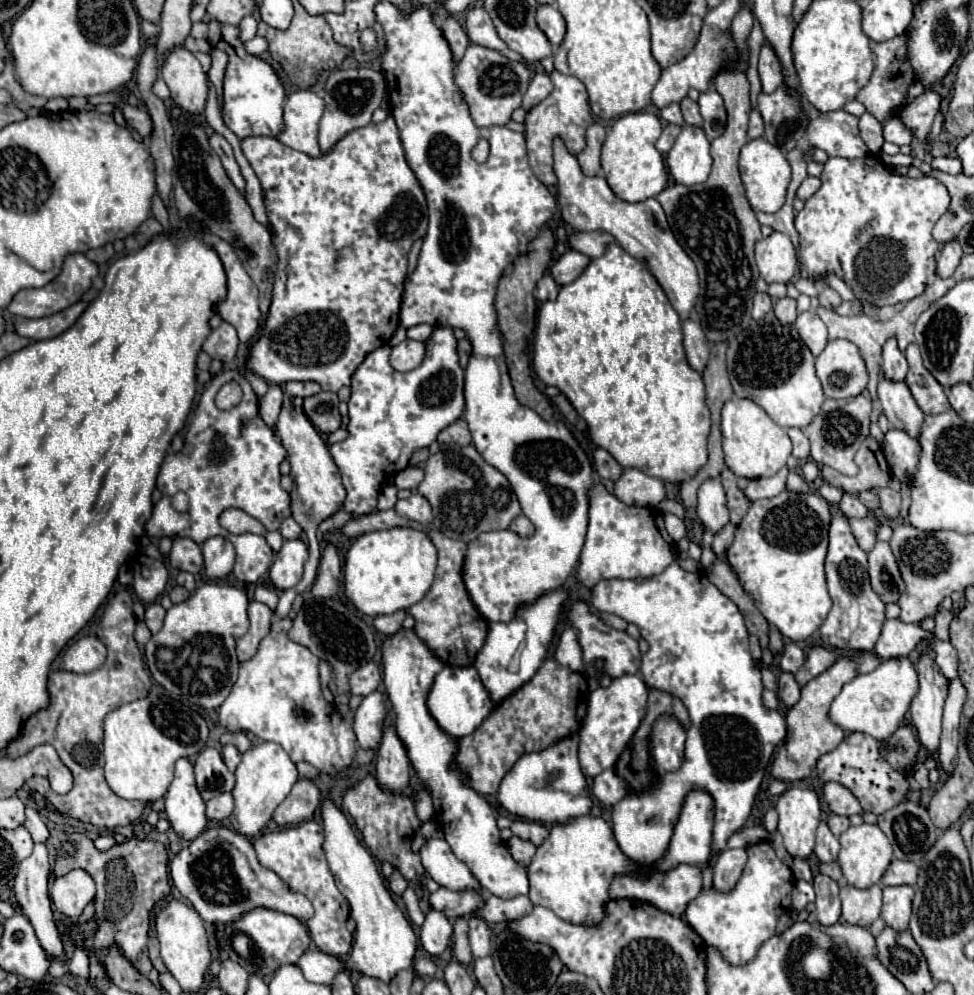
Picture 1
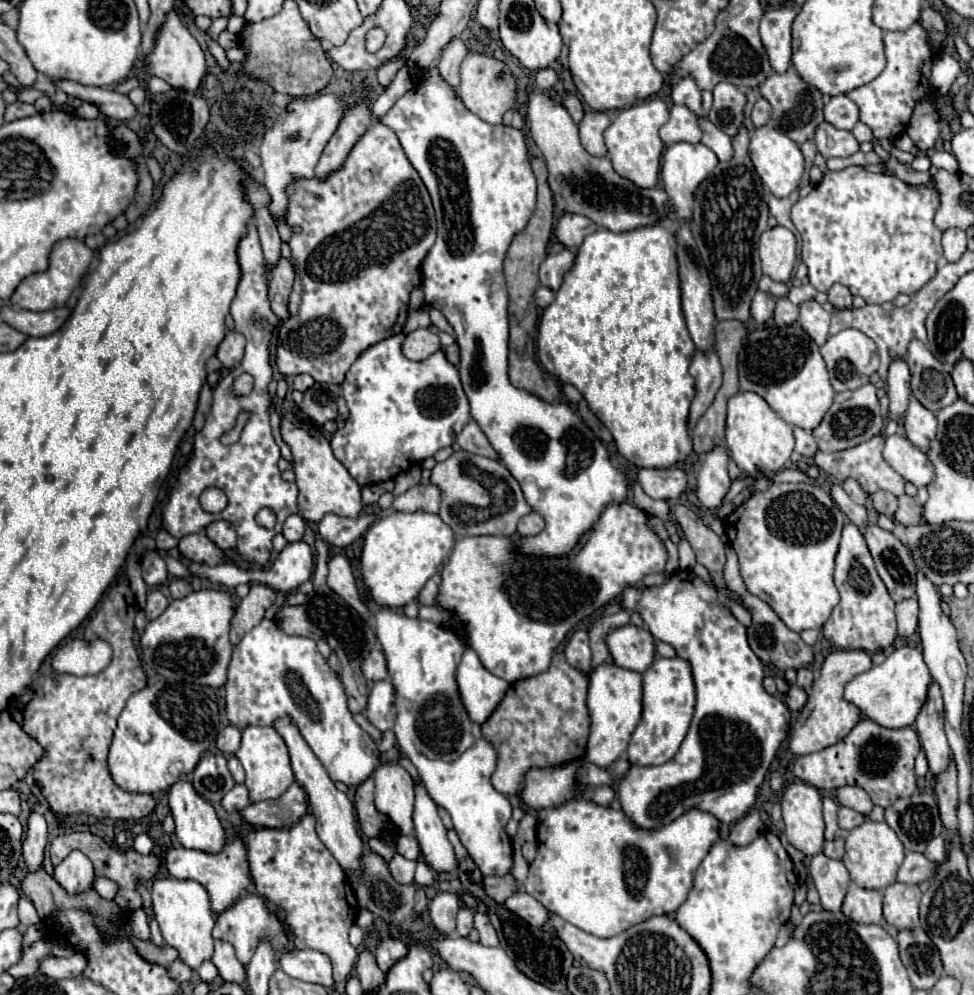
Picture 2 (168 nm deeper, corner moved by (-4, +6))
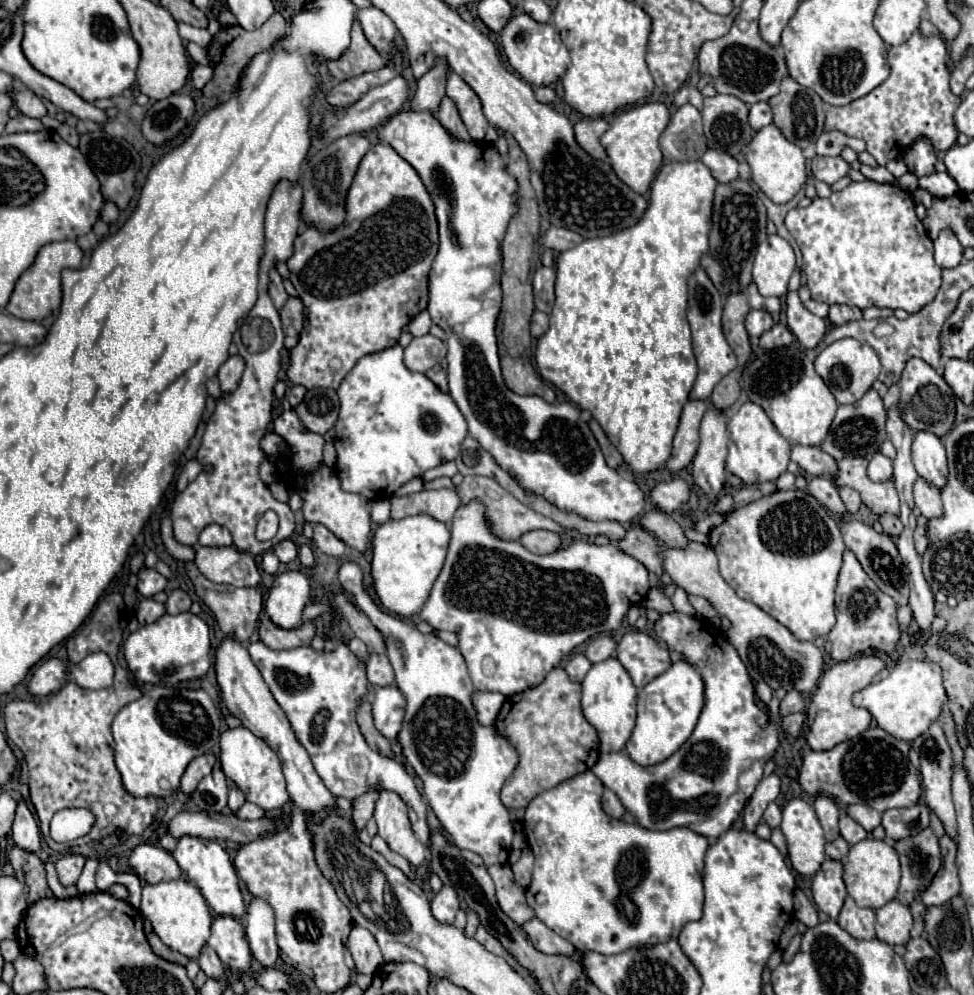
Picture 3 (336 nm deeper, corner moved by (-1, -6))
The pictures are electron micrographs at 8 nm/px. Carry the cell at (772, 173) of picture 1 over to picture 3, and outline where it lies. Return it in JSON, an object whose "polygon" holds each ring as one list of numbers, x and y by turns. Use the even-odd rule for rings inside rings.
{"polygon":[[773,124,761,128,757,136,749,142,745,150,745,160,751,166,753,182,761,188,761,192,771,198,775,204,787,204,801,190,807,180,805,172,805,156,797,144,791,144]]}

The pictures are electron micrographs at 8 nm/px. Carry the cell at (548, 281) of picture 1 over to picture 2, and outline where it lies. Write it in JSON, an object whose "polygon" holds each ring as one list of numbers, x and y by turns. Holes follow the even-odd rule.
{"polygon":[[538,288,536,290,536,294,534,294,534,302,536,302,536,306,540,306,540,308,546,308,546,306,550,306,552,302,554,302,554,292,550,290,550,288]]}

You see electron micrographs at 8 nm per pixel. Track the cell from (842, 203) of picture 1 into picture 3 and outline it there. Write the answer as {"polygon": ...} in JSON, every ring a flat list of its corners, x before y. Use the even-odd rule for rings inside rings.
{"polygon":[[851,182,847,188,839,190,839,192,833,192,829,198,813,198,813,202,807,206,807,208,793,208,787,218,785,218,785,226,789,230,789,234,795,238,801,254,803,254,803,272,807,274,807,286,811,290,811,298,817,300,817,302,825,302,825,304,847,304,847,306,859,306,861,310,863,308,871,308,871,306,879,306,879,308,903,308,907,310,909,314,917,312,919,308,923,308,925,304,929,304,939,286,941,286,941,268,935,266,935,260,933,260,933,242,931,238,927,236,921,220,917,218,915,214,915,202,913,198,909,196,909,202,905,196,901,196,897,186,893,184,877,184,877,182]]}

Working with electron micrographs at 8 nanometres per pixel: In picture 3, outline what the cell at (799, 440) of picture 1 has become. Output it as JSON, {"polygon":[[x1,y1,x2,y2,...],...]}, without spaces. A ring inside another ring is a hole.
{"polygon":[[793,444,791,460,797,462,807,476,833,476,835,474,835,460,829,454,825,454,821,448]]}

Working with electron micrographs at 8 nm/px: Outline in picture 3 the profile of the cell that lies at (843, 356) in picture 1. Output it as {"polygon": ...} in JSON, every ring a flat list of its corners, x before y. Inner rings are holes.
{"polygon":[[843,338,843,340,829,344,815,360,817,374,825,380,825,384,829,386,829,390,833,392,833,396,839,404,857,402,877,380,879,368,881,368,881,364,879,364,875,350,867,342,855,340,855,338]]}

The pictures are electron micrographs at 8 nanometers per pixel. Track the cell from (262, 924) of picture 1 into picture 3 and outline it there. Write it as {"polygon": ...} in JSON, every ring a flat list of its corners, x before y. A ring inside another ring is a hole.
{"polygon":[[219,916,211,926,207,946,215,950,219,959,231,970,244,973,250,968,251,951,245,926,233,916]]}

